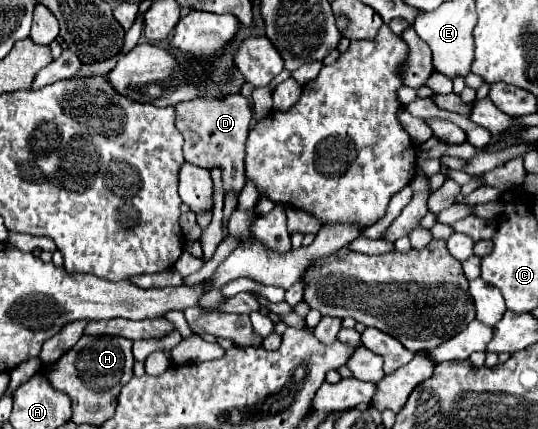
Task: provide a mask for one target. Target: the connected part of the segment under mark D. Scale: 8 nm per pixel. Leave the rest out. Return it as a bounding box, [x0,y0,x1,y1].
[175,94,251,194]

